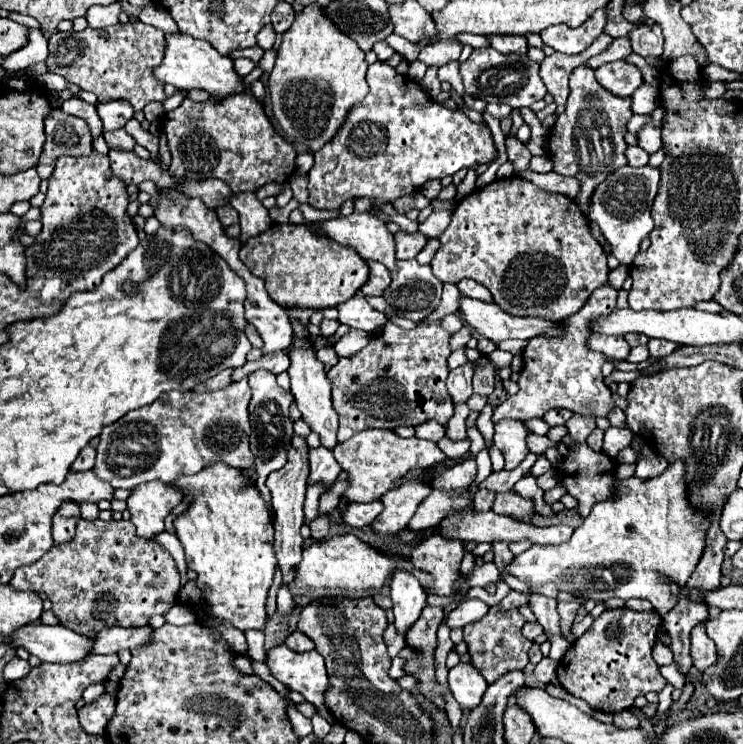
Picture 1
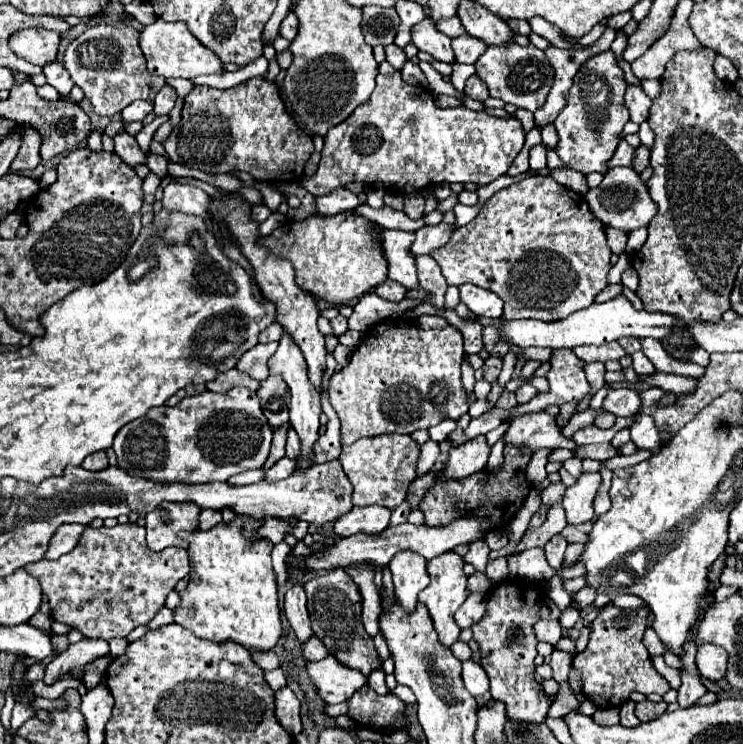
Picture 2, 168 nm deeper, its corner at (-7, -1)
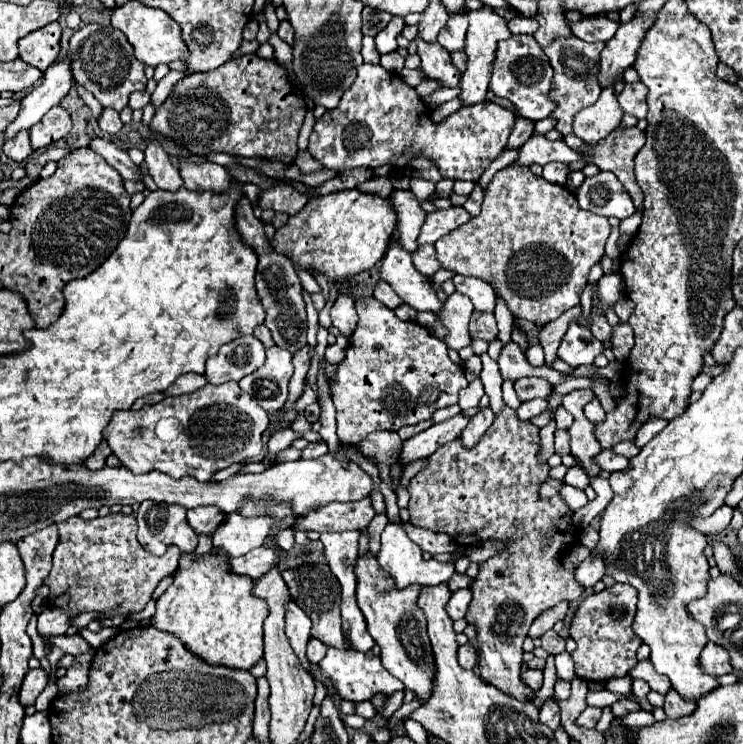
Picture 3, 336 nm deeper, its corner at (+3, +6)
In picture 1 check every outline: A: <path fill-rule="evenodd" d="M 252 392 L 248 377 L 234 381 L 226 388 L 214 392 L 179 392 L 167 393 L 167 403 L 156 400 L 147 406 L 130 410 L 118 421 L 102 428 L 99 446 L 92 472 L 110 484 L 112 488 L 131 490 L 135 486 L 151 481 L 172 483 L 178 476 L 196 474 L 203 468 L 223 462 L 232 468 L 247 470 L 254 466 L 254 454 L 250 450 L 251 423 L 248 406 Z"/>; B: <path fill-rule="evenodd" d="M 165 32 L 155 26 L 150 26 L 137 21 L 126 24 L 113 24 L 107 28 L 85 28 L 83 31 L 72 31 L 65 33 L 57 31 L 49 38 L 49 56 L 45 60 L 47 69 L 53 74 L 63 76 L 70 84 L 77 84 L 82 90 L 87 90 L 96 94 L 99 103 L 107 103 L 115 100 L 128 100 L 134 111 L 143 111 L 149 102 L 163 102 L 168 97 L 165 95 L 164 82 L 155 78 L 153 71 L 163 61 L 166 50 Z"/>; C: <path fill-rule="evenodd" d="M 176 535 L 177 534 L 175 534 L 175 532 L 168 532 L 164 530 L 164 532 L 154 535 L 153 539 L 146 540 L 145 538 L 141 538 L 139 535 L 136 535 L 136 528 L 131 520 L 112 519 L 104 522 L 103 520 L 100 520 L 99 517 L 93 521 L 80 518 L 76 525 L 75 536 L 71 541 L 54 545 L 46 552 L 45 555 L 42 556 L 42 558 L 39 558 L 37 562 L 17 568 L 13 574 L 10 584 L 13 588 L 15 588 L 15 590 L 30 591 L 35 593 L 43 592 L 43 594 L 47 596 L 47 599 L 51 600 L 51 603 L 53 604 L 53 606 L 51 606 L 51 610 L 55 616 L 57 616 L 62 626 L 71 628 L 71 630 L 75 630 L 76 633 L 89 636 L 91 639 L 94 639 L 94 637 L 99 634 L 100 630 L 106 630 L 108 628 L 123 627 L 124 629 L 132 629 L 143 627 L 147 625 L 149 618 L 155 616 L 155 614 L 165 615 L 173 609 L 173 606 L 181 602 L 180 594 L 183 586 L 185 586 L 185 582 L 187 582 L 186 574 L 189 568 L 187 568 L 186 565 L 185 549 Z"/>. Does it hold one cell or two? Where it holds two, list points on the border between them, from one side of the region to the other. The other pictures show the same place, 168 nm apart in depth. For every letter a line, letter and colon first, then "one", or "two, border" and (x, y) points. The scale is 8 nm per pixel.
A: one
B: one
C: two, border (152, 539), (164, 547), (176, 564), (180, 576), (179, 594)

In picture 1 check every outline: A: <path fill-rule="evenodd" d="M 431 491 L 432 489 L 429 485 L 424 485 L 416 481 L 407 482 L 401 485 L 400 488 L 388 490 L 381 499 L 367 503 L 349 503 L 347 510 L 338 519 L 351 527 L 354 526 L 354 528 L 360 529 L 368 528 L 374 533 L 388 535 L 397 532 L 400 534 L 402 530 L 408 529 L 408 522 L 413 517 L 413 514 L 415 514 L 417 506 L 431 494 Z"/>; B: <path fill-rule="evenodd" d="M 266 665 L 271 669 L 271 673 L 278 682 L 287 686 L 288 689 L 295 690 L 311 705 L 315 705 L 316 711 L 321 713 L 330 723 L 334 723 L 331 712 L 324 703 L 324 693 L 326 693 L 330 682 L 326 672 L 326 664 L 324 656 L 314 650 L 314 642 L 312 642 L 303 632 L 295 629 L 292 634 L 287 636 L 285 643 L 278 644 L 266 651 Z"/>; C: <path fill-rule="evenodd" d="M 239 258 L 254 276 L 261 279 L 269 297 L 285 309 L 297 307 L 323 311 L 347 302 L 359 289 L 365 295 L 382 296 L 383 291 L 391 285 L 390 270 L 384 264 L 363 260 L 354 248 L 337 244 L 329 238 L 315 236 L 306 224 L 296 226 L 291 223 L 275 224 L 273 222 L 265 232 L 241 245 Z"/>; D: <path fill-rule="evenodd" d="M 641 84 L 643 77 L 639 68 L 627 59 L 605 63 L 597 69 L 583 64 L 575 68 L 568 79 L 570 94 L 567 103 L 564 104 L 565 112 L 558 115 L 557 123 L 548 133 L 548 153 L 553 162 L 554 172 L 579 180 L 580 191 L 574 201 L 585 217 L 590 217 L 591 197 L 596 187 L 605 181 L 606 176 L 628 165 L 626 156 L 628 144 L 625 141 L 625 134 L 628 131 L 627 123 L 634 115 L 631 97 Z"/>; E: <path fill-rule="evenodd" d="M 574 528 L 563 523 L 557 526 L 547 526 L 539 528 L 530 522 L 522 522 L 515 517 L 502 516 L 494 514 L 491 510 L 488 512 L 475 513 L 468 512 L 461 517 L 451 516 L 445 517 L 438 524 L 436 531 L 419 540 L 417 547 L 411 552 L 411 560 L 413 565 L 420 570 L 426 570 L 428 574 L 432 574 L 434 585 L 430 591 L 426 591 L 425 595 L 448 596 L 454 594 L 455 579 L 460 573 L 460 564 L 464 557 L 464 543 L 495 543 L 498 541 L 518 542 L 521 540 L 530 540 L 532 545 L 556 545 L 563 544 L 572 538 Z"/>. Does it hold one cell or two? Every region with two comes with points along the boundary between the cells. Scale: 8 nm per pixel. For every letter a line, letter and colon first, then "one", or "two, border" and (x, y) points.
A: two, border (379, 499), (383, 504), (382, 509), (369, 524), (369, 528)
B: two, border (283, 643), (295, 651), (313, 650)
C: two, border (366, 261), (368, 277), (360, 288)
D: two, border (594, 69), (593, 74), (596, 81), (605, 89), (615, 95), (630, 98)
E: two, border (436, 531), (445, 537), (459, 539), (463, 543)

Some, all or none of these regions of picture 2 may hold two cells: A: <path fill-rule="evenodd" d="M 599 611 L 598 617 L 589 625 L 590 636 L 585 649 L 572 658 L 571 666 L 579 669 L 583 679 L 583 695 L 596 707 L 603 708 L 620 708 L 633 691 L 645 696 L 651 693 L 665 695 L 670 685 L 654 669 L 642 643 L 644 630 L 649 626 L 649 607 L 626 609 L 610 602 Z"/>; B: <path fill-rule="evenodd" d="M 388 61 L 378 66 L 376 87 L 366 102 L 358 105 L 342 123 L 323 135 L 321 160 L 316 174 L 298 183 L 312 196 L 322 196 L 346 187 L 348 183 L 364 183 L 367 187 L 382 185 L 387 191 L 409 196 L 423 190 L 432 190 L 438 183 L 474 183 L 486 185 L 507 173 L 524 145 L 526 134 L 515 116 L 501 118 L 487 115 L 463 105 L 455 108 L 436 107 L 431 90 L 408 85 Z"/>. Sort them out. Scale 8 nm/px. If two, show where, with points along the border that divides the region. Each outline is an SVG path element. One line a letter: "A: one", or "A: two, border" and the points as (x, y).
A: one
B: one

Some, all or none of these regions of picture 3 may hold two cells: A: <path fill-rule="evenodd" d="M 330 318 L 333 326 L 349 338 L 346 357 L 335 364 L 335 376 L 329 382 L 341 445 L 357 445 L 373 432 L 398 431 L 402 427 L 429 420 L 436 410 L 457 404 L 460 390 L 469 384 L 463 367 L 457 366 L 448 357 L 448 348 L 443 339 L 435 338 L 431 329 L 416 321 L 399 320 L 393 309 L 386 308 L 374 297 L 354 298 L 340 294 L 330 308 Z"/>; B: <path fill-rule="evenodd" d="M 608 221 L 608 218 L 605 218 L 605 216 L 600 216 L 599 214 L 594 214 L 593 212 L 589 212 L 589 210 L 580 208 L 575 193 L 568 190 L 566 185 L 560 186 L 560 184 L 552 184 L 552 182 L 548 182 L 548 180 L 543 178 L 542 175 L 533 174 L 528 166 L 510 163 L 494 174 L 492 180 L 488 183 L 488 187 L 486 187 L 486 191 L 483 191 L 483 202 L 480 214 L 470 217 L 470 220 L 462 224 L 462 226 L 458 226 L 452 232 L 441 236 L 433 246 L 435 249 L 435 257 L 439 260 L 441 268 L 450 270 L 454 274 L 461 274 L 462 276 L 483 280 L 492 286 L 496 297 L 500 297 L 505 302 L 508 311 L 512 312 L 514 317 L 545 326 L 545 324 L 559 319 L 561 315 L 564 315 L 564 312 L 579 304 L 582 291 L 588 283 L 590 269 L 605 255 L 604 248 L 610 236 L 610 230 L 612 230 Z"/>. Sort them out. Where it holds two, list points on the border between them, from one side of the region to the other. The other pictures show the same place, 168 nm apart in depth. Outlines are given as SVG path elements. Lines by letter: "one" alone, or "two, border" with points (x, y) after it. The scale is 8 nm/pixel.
A: two, border (356, 298), (354, 304), (357, 323), (349, 337)
B: one

